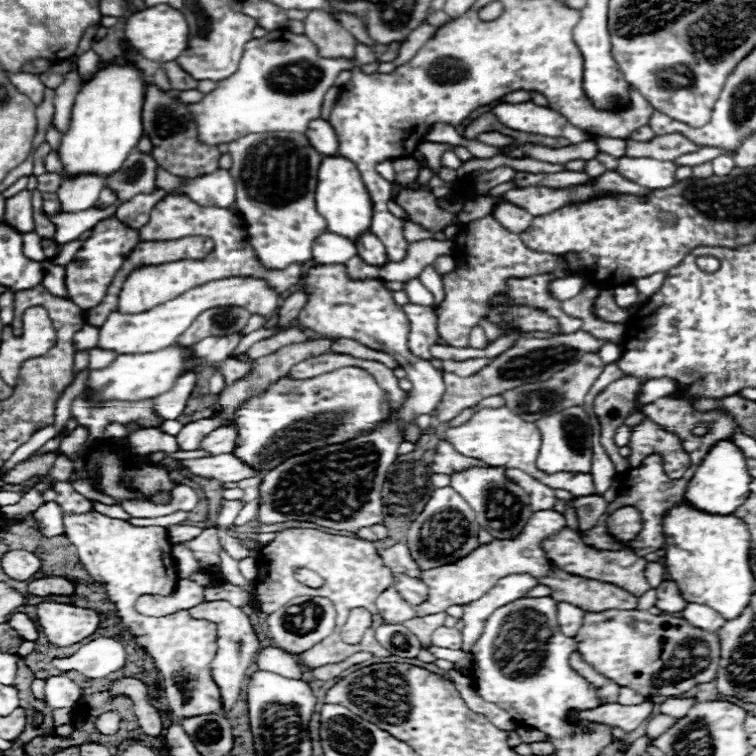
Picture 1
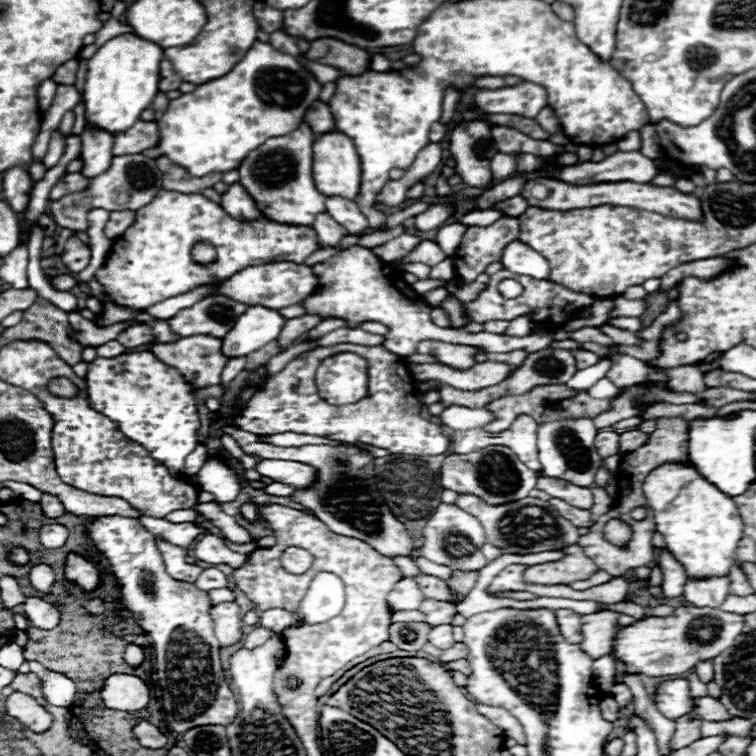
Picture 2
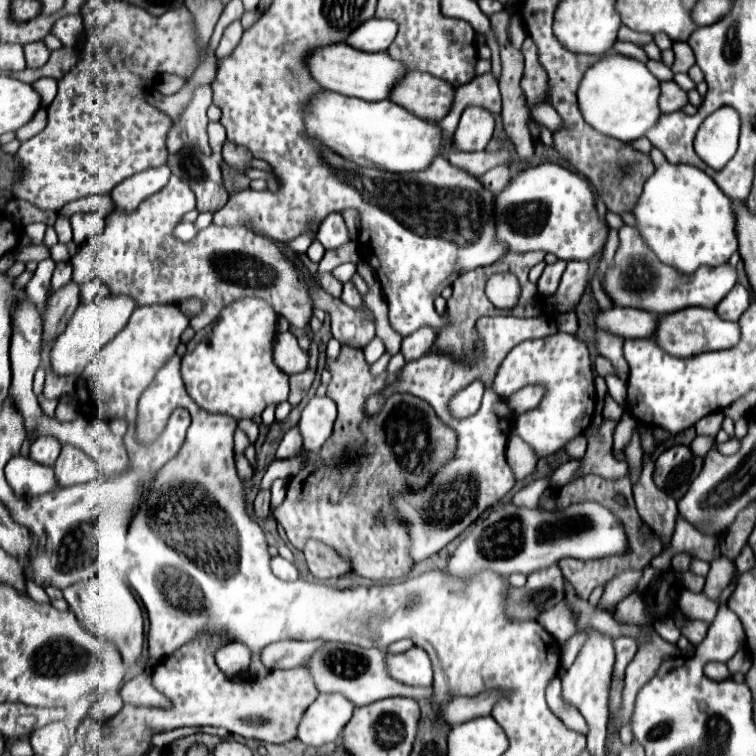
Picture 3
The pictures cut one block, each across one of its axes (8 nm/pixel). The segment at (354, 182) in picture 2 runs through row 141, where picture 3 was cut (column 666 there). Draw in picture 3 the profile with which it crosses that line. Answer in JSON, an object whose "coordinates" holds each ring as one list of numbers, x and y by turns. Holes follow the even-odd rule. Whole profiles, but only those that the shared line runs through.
{"coordinates":[[684,308,684,310,678,310,678,312,666,314,658,320,654,340,668,354,688,358,688,356,694,356,694,354,710,352,710,350,734,348,740,342,740,324,720,318,718,312,710,310,710,308]]}

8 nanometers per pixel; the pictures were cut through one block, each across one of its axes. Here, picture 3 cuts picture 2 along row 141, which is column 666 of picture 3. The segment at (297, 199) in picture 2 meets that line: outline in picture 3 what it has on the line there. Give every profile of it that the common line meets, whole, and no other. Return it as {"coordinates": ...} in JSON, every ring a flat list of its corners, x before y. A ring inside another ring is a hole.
{"coordinates":[[622,226,618,262,606,274,604,286,606,286,606,294,612,298,614,304,640,308,640,310,648,310,648,312,656,312,658,316,664,316,688,306,716,308,720,300,734,288,736,280,738,280,738,272,730,264,716,266,716,268,700,268,692,276,680,276,674,268,658,262,652,250,644,246,636,228]]}

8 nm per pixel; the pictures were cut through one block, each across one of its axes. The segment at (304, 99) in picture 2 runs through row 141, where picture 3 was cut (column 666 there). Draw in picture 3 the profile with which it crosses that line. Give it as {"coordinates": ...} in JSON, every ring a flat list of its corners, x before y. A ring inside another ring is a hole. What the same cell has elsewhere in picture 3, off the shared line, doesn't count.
{"coordinates":[[658,150,650,152,650,158,656,166,656,172,650,176,650,180,644,184,644,192,634,208,636,224,634,228,642,236,644,244,652,248,652,252,658,256,662,264,668,264,676,268,680,274,694,274,702,266,720,266,726,264,732,252,738,248,736,240,736,214,732,210,730,198,718,188,718,184,702,170,690,164,670,164]]}

